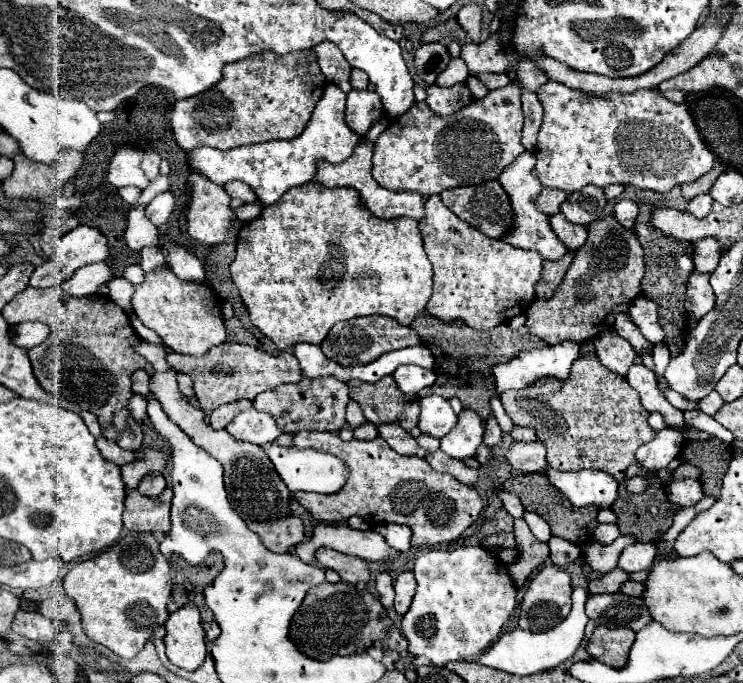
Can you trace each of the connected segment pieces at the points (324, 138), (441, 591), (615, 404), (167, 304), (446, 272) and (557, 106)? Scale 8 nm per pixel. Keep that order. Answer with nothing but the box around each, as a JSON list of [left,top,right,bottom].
[[188,84,362,205],[402,547,516,665],[500,341,656,481],[132,269,226,355],[420,195,542,329],[534,81,714,193]]

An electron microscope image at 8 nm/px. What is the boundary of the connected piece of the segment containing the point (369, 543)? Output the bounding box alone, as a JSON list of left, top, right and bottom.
[294,523,400,563]

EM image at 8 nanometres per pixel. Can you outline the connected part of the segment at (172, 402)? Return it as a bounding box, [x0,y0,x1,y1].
[136,341,290,521]

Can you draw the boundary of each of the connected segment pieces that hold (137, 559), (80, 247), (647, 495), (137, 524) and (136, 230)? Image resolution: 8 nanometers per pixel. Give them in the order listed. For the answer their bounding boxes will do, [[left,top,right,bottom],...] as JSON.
[[64,539,172,659],[30,225,108,287],[612,475,676,543],[124,487,172,533],[124,205,158,247]]

